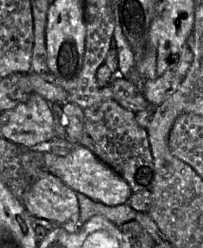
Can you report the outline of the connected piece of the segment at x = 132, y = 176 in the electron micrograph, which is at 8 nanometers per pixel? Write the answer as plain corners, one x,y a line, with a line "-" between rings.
107,100
83,109
85,124
79,144
90,149
130,186
133,193
151,190
154,161
147,130
138,125
135,113
114,100

